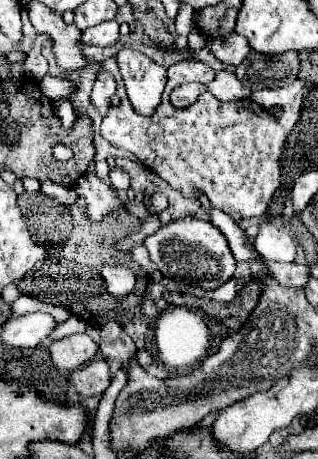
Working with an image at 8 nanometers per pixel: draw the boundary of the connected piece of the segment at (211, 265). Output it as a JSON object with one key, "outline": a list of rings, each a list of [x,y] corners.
{"outline":[[[191,217],[167,223],[157,229],[155,235],[145,237],[143,245],[147,247],[151,261],[159,267],[163,277],[175,279],[177,283],[201,287],[201,289],[217,289],[227,283],[235,273],[235,259],[229,251],[225,237],[207,221],[197,221]]]}

